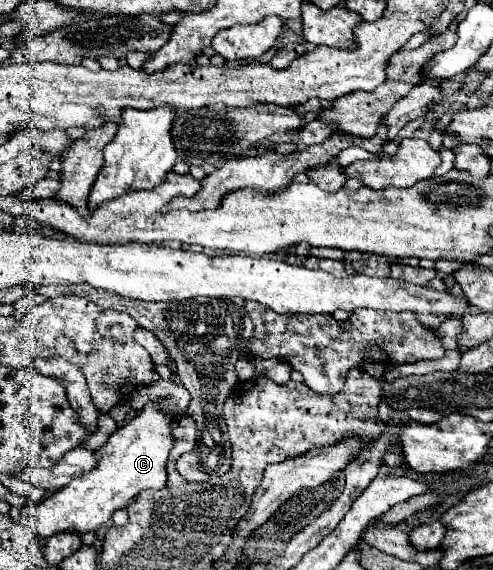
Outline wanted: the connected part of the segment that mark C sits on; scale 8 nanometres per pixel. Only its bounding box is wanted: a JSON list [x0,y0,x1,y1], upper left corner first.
[18,403,174,539]

